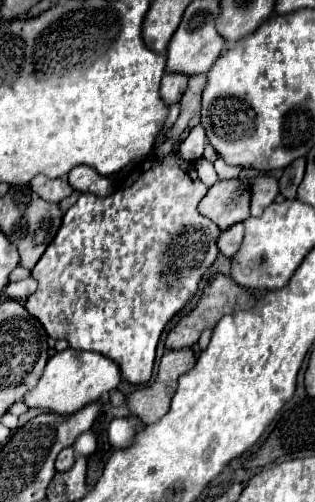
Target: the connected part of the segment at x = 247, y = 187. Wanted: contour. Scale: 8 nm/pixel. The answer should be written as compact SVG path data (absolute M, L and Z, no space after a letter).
M235 177L229 181L219 181L209 187L207 195L199 203L199 211L213 219L213 223L227 231L231 225L245 221L251 213L251 183L247 177Z

